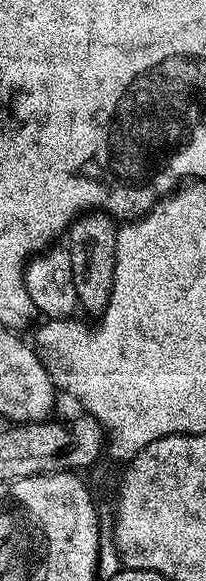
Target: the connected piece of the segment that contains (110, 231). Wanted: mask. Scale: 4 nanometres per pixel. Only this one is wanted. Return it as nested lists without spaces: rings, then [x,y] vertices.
[[[88,211],[78,216],[68,228],[70,243],[68,250],[71,255],[72,273],[74,274],[75,289],[78,294],[78,307],[83,311],[91,311],[94,317],[101,316],[105,311],[116,269],[116,241],[118,227],[115,220],[104,211]]]

